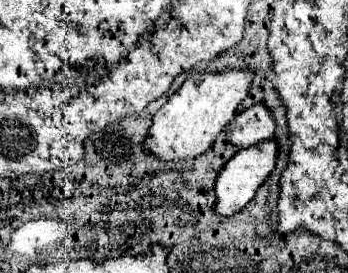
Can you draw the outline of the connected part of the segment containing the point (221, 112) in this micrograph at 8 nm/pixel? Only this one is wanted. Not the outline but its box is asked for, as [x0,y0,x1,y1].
[143,71,251,161]

